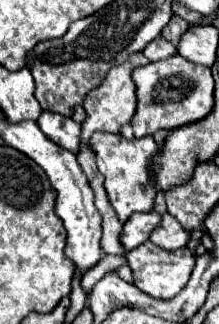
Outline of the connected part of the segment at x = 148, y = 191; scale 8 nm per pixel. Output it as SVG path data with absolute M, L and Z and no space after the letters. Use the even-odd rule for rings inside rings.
M95 131L93 137L89 139L89 147L93 149L97 157L99 171L105 175L105 189L109 195L109 201L119 217L121 223L125 223L133 213L137 211L151 211L153 201L155 201L155 187L151 183L149 175L149 161L153 153L157 153L157 143L153 137L143 137L143 139L125 139L121 135L105 133L105 131Z

